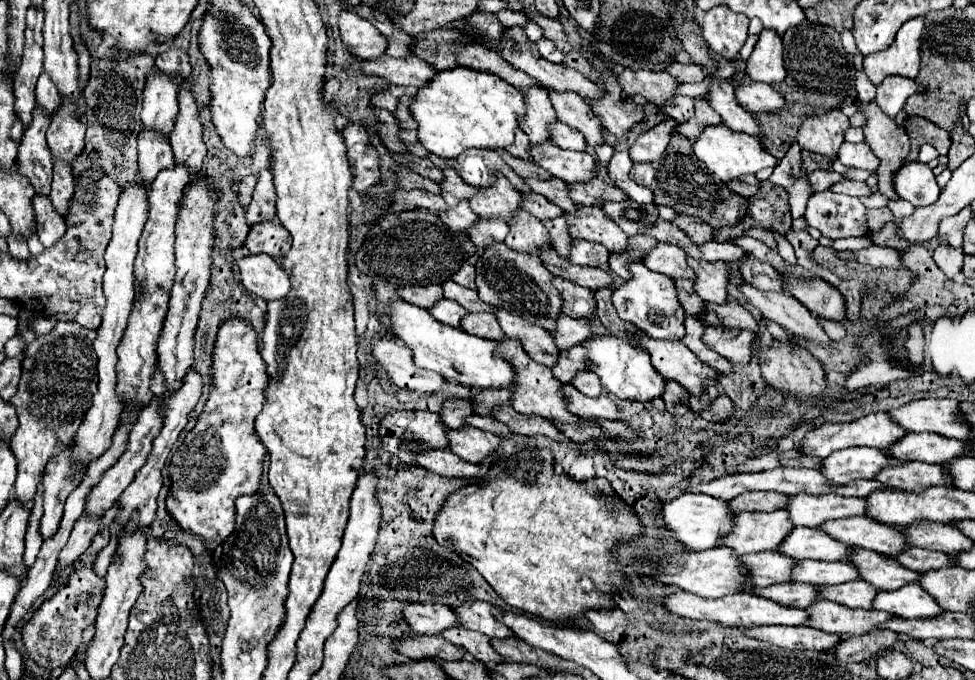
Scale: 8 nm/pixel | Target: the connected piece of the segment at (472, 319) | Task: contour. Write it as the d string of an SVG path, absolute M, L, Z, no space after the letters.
M489 312L465 314L463 320L461 320L461 330L465 330L467 334L473 334L473 336L487 338L487 340L499 340L499 338L503 338L501 328L499 328L495 316L491 316Z

